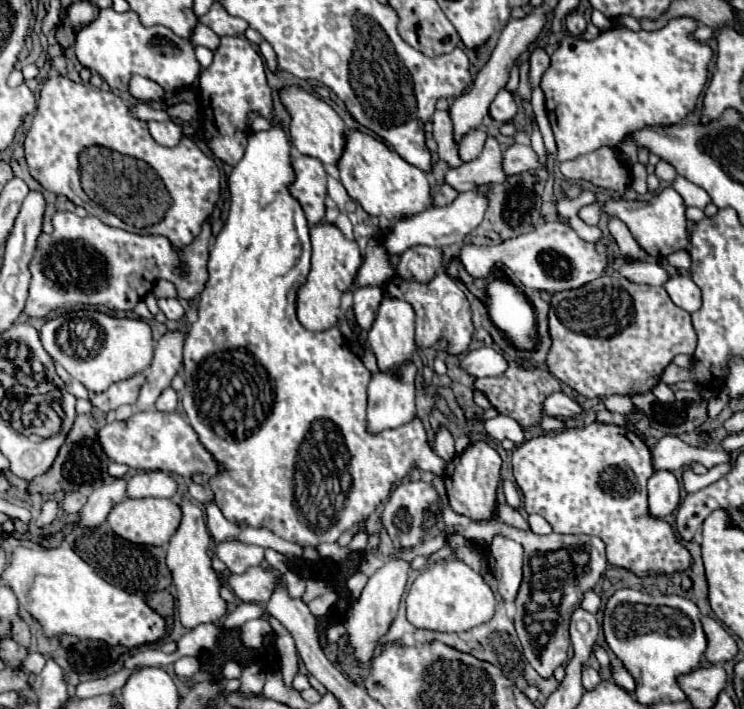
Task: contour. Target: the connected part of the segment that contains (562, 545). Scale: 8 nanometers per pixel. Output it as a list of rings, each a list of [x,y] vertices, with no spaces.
[[[433,477],[433,487],[445,501],[443,519],[449,533],[459,533],[466,539],[483,541],[490,544],[495,535],[505,535],[509,539],[517,539],[525,549],[525,565],[523,565],[523,583],[521,591],[515,599],[515,629],[517,637],[523,645],[525,657],[533,665],[533,669],[541,677],[551,677],[553,669],[563,665],[569,651],[569,617],[581,605],[581,599],[587,591],[591,591],[601,579],[607,559],[605,545],[601,539],[593,535],[535,535],[533,531],[523,531],[507,525],[499,517],[491,517],[487,521],[473,521],[467,515],[455,513],[447,498],[442,477]]]

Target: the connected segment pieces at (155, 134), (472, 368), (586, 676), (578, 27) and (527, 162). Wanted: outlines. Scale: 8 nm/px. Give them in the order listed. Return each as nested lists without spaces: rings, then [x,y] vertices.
[[[149,121],[149,131],[151,137],[165,147],[175,147],[185,137],[183,127],[173,121]]]
[[[491,347],[471,351],[461,365],[473,377],[501,377],[507,371],[507,359]]]
[[[583,667],[581,681],[583,681],[583,687],[589,689],[589,687],[597,687],[597,683],[601,681],[601,677],[599,677],[599,673],[593,667]]]
[[[571,11],[569,15],[567,15],[567,19],[565,19],[565,25],[567,25],[567,31],[569,33],[583,33],[585,31],[585,25],[587,25],[587,21],[585,21],[585,17],[583,15],[579,15],[577,11]]]
[[[511,145],[509,149],[503,151],[503,161],[501,167],[505,171],[505,175],[517,175],[525,169],[539,169],[539,161],[537,155],[533,153],[531,147],[527,145]]]

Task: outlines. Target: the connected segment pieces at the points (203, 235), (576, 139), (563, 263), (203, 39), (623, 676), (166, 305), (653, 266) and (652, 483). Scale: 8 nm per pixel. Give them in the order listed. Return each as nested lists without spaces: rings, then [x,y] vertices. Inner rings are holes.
[[[55,213],[53,215],[53,233],[41,233],[37,239],[37,251],[33,255],[31,269],[31,285],[29,297],[25,305],[25,313],[29,317],[45,317],[49,311],[61,307],[79,307],[79,305],[103,305],[115,311],[131,311],[137,301],[141,301],[155,285],[157,279],[169,279],[177,287],[177,299],[193,299],[199,295],[207,281],[207,259],[209,259],[209,245],[211,245],[211,225],[205,223],[199,237],[187,247],[173,247],[169,239],[161,235],[135,235],[129,231],[121,231],[101,223],[97,217],[89,215],[85,219],[77,217],[75,213]]]
[[[673,19],[663,29],[647,33],[633,33],[625,27],[615,27],[603,31],[593,41],[579,41],[565,37],[559,49],[551,55],[551,63],[541,77],[541,89],[545,93],[547,117],[557,143],[557,161],[577,159],[591,151],[597,151],[603,145],[617,147],[619,141],[633,131],[643,127],[669,127],[681,123],[693,109],[707,81],[707,65],[713,57],[713,51],[689,39],[687,35],[695,31],[695,19]]]
[[[559,221],[543,223],[531,233],[523,233],[495,247],[467,245],[461,249],[459,257],[471,277],[487,277],[493,265],[501,261],[515,273],[515,277],[525,287],[549,291],[549,293],[557,293],[565,289],[579,289],[587,285],[589,281],[605,275],[605,267],[607,267],[605,253],[599,253],[593,243],[585,243],[569,225],[563,225]]]
[[[197,23],[197,25],[193,27],[191,41],[193,41],[193,45],[205,45],[205,47],[209,47],[211,51],[215,51],[215,49],[217,49],[217,43],[219,43],[219,37],[217,37],[207,25]]]
[[[611,655],[611,673],[613,673],[613,681],[623,687],[625,691],[633,693],[635,691],[635,681],[631,677],[631,673],[625,669],[625,665],[621,663],[621,659],[617,659],[615,655]]]
[[[157,299],[157,305],[165,313],[167,319],[179,321],[183,317],[183,307],[181,307],[181,303],[177,299]]]
[[[617,259],[615,269],[625,275],[633,283],[647,283],[647,285],[663,285],[669,279],[669,273],[659,263],[647,261],[625,261]]]
[[[655,469],[649,479],[649,511],[653,517],[665,517],[679,505],[679,481],[671,471]]]

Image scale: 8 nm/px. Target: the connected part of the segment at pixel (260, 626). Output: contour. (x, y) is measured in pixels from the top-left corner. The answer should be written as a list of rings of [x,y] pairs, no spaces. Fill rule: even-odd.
[[[253,619],[253,621],[247,621],[243,627],[241,627],[241,639],[247,647],[261,647],[263,643],[263,637],[271,631],[271,625],[265,621],[265,619]]]

